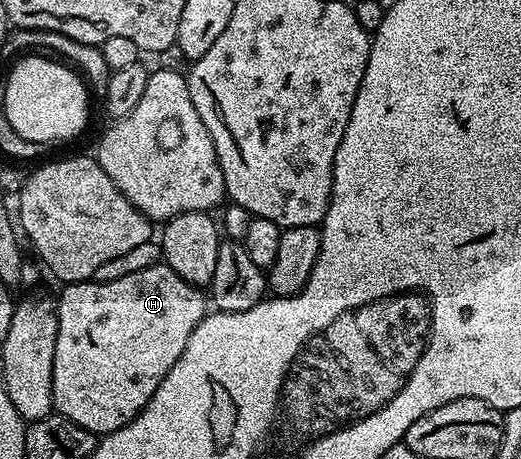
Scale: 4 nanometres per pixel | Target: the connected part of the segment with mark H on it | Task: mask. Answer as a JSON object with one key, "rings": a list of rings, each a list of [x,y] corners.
{"rings":[[[163,261],[154,263],[149,269],[140,269],[137,273],[129,273],[129,277],[121,277],[117,281],[68,283],[62,289],[64,291],[57,295],[59,324],[56,333],[56,352],[53,353],[52,401],[54,410],[69,421],[81,425],[81,429],[92,431],[97,437],[111,435],[117,429],[132,423],[147,408],[147,403],[153,397],[153,393],[157,393],[157,385],[161,385],[161,381],[165,381],[165,373],[169,373],[169,369],[173,369],[173,365],[177,365],[177,357],[181,357],[181,353],[185,353],[185,345],[189,345],[189,337],[193,333],[193,329],[197,329],[197,325],[203,320],[204,315],[208,314],[208,296],[200,288],[177,277],[177,273],[173,273],[173,269]]]}

